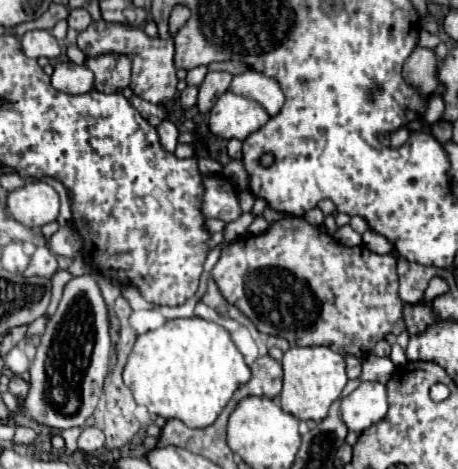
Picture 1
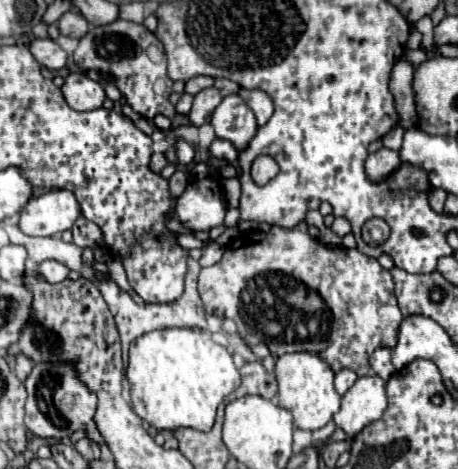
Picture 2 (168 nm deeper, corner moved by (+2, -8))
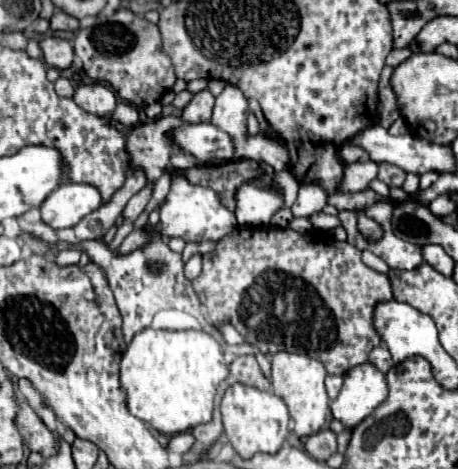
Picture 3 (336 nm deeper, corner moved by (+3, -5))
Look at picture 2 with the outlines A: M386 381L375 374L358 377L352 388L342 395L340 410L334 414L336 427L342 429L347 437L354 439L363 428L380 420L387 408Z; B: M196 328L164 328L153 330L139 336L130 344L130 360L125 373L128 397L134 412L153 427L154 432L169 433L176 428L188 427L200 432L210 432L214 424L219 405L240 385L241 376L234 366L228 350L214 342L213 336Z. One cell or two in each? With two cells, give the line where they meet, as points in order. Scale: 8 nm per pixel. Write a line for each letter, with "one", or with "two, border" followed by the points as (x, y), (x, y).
A: one
B: one

